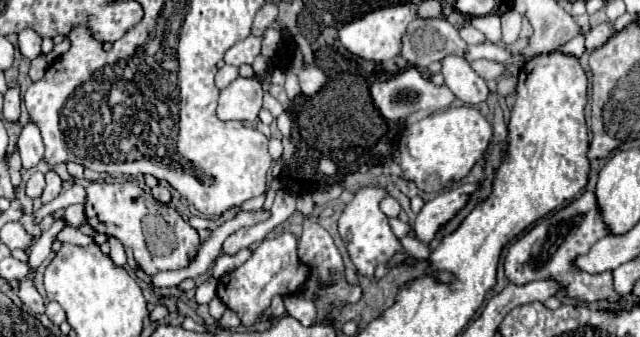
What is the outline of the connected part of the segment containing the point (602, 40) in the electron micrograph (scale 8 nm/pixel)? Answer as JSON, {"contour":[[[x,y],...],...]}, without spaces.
{"contour":[[[604,22],[604,24],[596,26],[596,28],[592,28],[592,30],[586,34],[586,50],[590,52],[590,50],[594,50],[594,48],[606,44],[606,40],[608,40],[612,34],[614,34],[614,30],[610,30],[608,22]]]}

